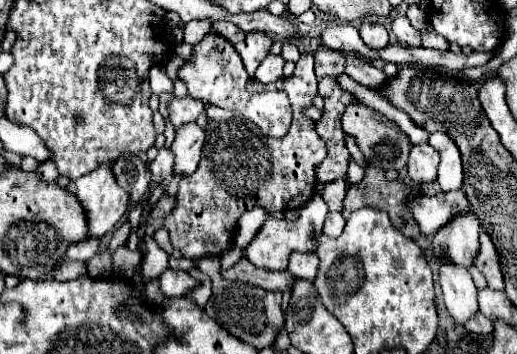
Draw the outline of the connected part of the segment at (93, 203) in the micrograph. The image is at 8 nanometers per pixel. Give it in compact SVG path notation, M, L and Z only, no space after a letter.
M113 160L109 162L103 162L99 164L91 174L79 178L79 180L73 180L67 190L73 192L79 202L83 204L83 208L87 210L87 218L89 218L89 236L91 238L101 238L105 236L107 232L111 232L115 228L115 224L121 220L121 216L125 214L127 210L127 204L129 204L129 192L123 190L117 180L115 180L115 174L111 172L111 166L113 166Z

